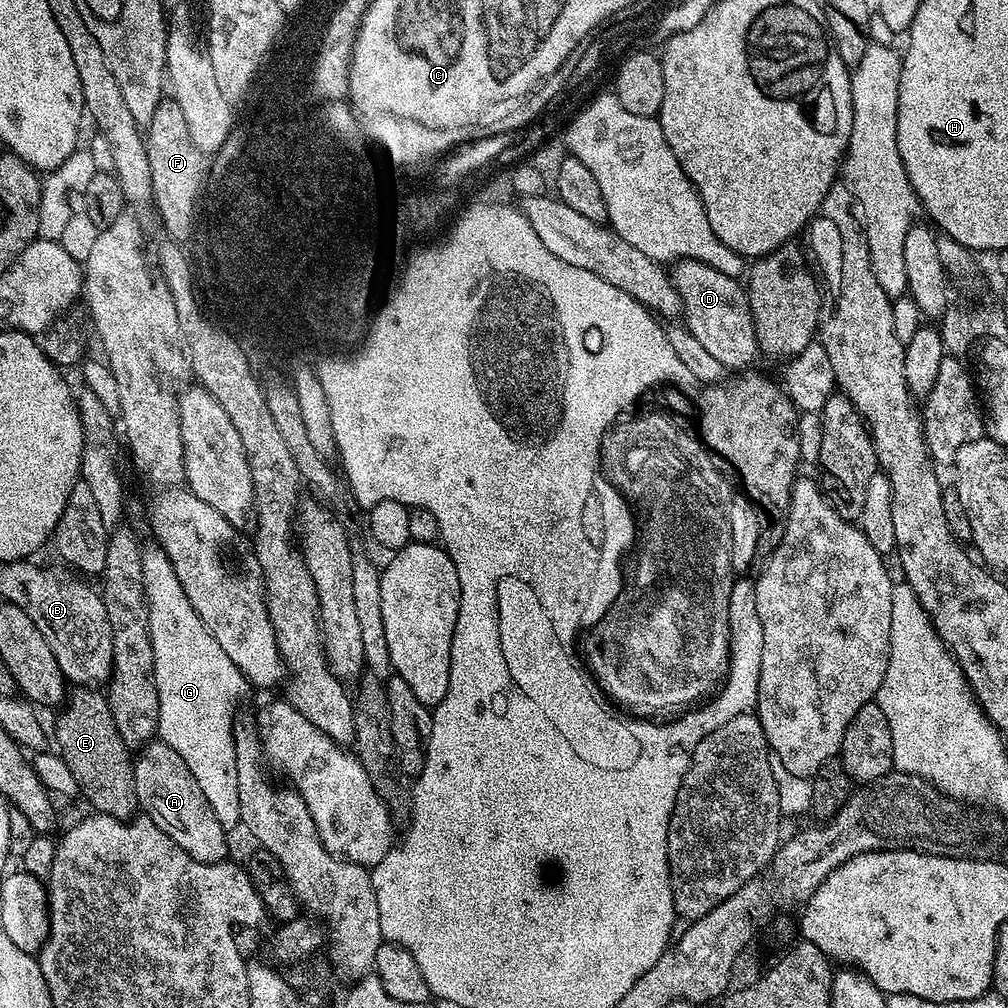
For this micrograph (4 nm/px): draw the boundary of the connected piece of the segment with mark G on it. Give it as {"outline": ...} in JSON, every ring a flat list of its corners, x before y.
{"outline":[[159,546,151,547,145,547,141,556,148,629,154,646,154,678,158,686,158,736,178,750,186,762,186,770,194,774,206,802,210,802,214,818,222,822,225,830,232,830,240,824,234,721,236,707,250,692,250,685,242,670,230,662,226,650,214,642,194,606,190,606,190,598,186,598,186,590,182,590,170,558,166,558]]}

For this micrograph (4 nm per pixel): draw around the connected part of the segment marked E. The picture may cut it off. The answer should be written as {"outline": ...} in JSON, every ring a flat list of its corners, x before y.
{"outline":[[92,686,73,687,59,712,54,748,70,768,79,795,88,799,87,807,101,816,126,821,133,819,140,806,134,790,133,761,122,734,118,734,118,726,114,726,114,714,110,714,107,695]]}

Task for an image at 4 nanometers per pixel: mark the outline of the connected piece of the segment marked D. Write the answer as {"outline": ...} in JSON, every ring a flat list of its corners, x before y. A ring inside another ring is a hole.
{"outline":[[701,260,675,261,670,275,684,303,683,327,698,338,707,353,718,358,725,370,747,369,751,365,748,363,758,356,758,349,745,285,737,277,722,274,722,270]]}

